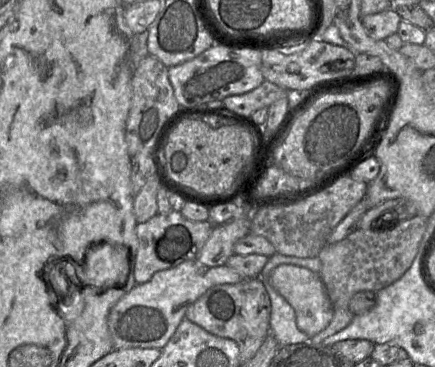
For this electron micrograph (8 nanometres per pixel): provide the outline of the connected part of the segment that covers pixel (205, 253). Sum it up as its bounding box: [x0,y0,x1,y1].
[196,217,251,267]

